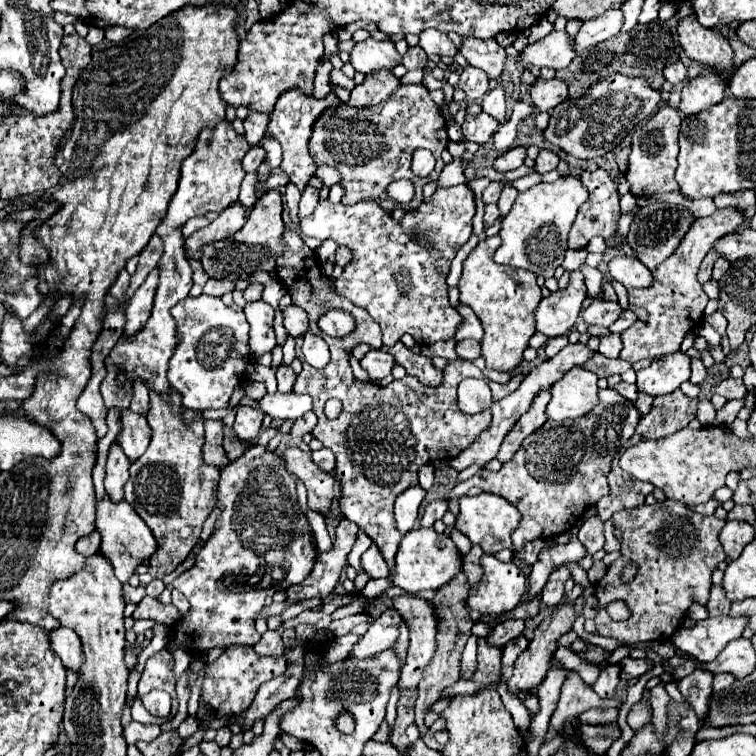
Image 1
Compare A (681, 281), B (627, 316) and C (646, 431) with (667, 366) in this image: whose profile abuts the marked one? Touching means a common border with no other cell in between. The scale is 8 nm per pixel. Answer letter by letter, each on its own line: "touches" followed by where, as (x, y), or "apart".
A: touches (669, 353)
B: apart
C: touches (667, 393)

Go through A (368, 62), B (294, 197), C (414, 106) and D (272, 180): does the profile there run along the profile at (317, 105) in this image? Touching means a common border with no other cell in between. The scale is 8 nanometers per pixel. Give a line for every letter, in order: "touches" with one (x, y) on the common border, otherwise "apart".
A: apart
B: touches (295, 186)
C: touches (311, 133)
D: touches (285, 173)

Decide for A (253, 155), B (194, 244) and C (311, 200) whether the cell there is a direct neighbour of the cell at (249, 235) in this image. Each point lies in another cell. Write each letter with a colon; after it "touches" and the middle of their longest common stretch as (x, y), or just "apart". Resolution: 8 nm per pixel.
A: apart
B: touches (224, 238)
C: apart

